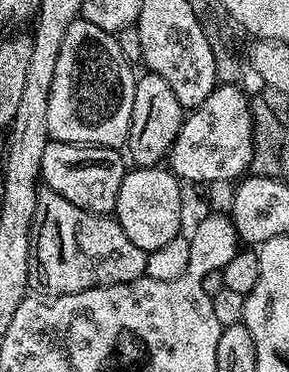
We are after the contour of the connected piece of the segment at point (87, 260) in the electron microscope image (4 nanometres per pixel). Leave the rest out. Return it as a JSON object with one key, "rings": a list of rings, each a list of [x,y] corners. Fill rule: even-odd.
{"rings":[[[44,188],[34,208],[28,277],[41,295],[86,292],[91,286],[126,284],[145,277],[148,251],[133,244],[115,217],[91,214]]]}

